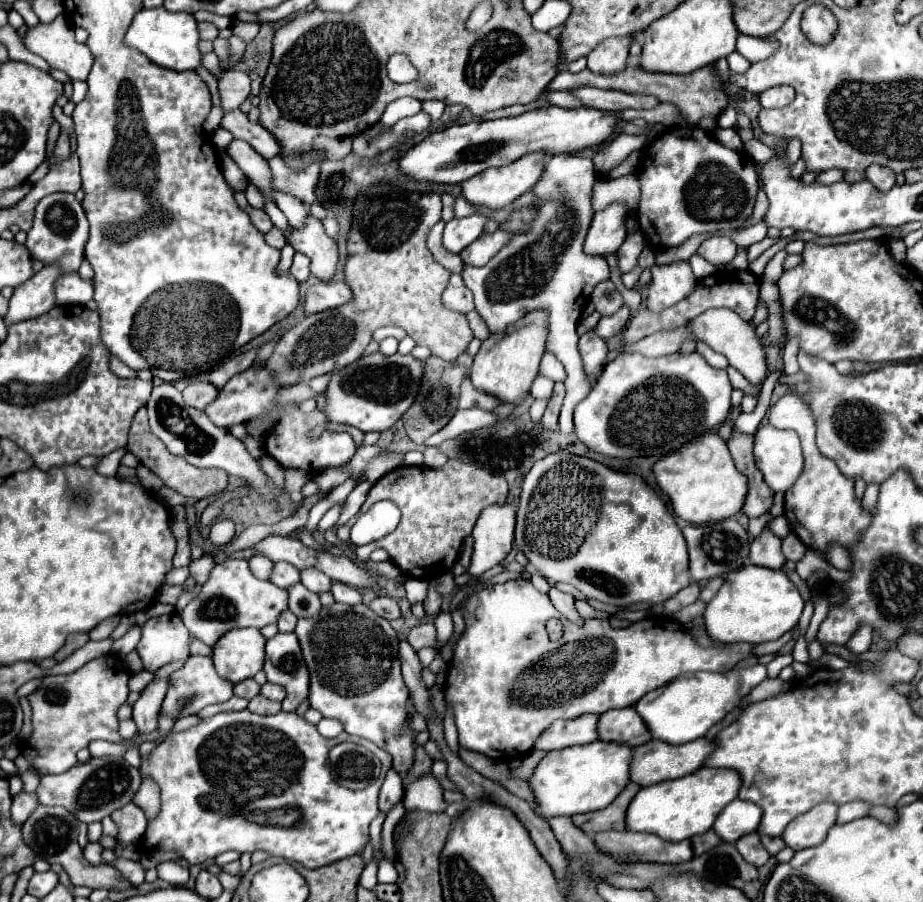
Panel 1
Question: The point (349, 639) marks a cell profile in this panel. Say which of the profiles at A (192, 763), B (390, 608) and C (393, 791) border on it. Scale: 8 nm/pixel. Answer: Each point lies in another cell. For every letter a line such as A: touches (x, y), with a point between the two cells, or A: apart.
A: touches (372, 742)
B: touches (378, 614)
C: touches (397, 771)

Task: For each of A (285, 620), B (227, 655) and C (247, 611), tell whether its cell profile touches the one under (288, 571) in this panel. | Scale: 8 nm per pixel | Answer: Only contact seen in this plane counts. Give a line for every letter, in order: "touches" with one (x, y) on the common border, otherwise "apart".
A: apart
B: apart
C: touches (277, 585)

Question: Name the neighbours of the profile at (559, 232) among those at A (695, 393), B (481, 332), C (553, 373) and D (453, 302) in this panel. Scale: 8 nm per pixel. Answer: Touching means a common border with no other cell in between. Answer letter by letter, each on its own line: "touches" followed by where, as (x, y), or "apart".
A: touches (577, 404)
B: touches (483, 320)
C: touches (560, 361)
D: touches (469, 290)

